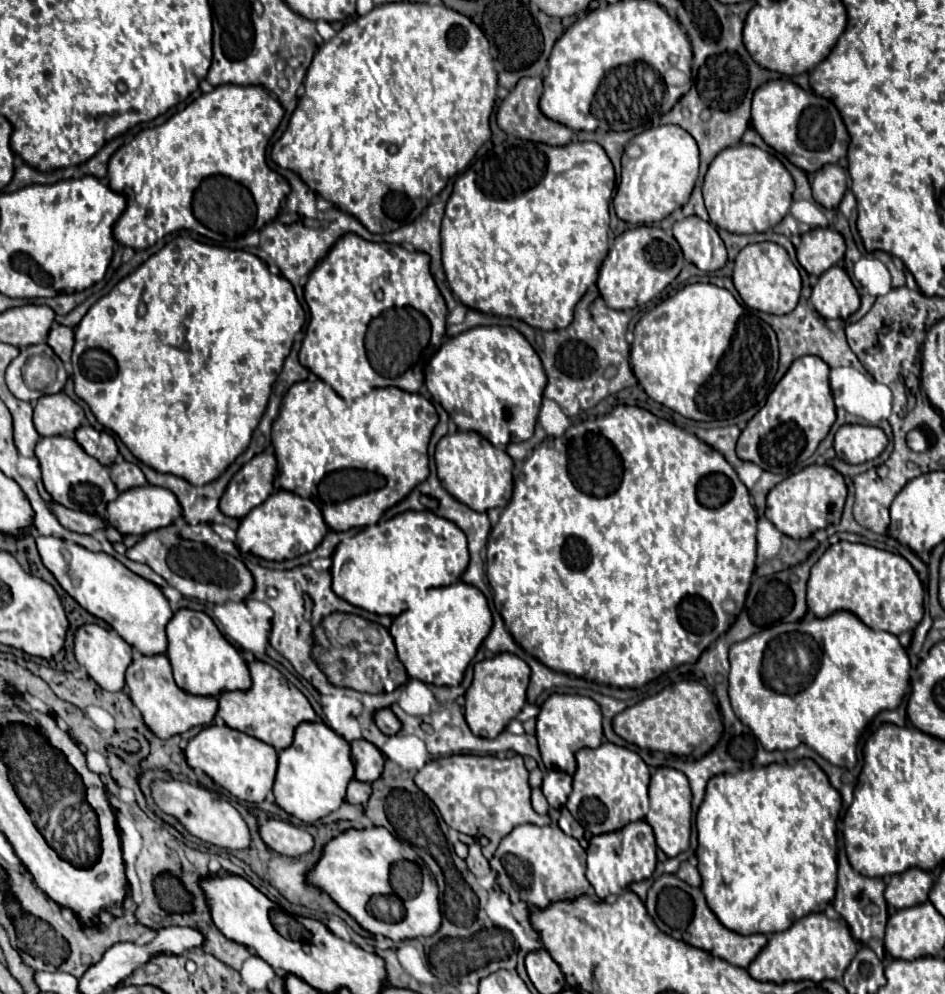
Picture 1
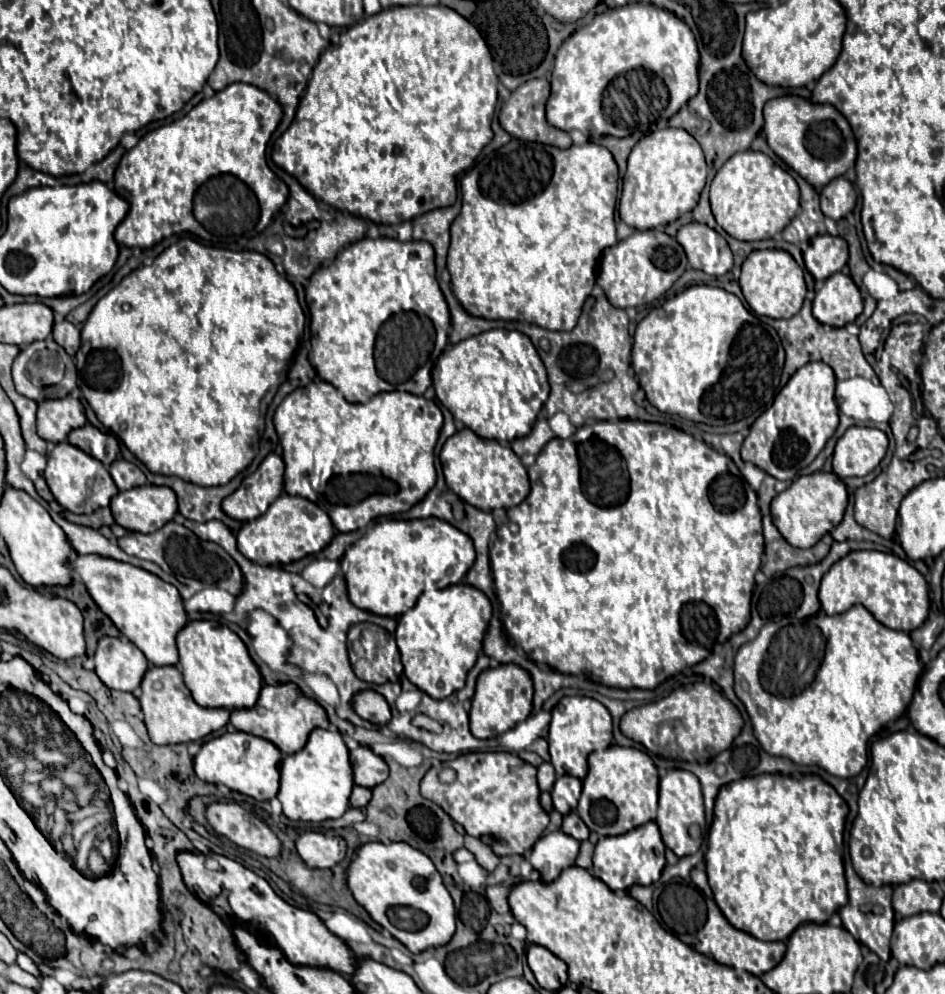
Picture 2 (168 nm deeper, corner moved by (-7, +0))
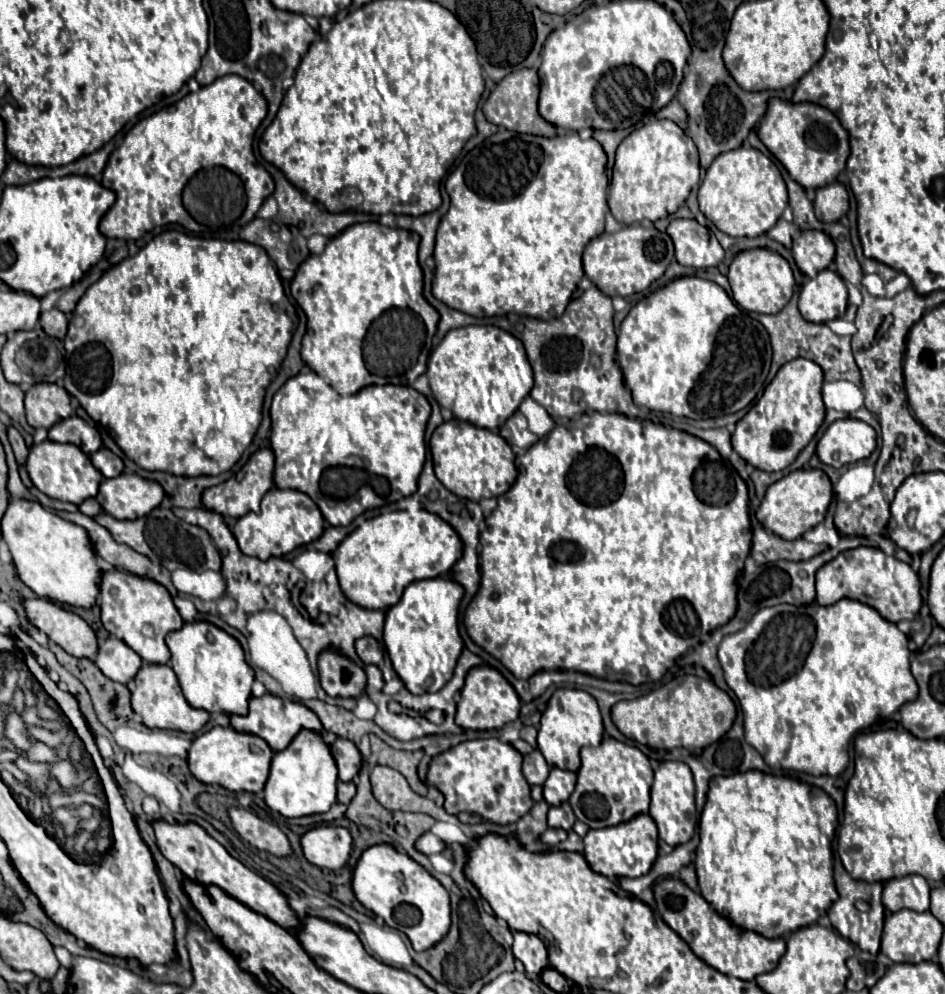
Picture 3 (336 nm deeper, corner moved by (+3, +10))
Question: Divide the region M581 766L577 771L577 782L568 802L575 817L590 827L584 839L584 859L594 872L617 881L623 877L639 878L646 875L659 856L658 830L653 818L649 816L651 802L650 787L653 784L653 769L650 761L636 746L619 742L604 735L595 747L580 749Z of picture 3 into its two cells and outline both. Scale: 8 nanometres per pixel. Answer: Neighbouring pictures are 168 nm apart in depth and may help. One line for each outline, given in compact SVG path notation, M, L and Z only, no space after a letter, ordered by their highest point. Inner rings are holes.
M604 735L595 747L580 749L581 766L568 802L575 817L590 829L606 828L628 822L639 814L649 814L653 769L650 761L636 746Z
M639 814L628 822L606 828L590 829L584 839L584 859L594 872L617 881L623 877L639 878L646 875L659 856L658 830L649 814Z

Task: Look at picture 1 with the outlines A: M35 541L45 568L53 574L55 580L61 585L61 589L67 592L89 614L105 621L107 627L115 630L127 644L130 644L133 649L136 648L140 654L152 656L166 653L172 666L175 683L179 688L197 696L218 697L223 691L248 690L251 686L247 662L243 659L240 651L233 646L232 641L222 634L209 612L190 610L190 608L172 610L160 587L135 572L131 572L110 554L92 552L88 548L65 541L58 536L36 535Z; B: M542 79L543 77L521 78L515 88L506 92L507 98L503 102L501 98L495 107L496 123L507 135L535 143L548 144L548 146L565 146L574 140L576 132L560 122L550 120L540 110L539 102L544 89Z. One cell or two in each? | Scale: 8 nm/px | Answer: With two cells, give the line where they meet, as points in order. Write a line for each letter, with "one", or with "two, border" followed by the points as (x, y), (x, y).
A: two, border (174, 611), (165, 625), (166, 652)
B: one

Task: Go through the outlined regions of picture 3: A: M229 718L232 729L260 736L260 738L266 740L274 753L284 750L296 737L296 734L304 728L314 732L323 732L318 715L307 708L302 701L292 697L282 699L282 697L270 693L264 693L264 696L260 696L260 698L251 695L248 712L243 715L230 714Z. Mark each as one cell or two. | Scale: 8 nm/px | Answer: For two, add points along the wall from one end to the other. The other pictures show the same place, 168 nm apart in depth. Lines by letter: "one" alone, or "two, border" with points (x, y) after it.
A: one

